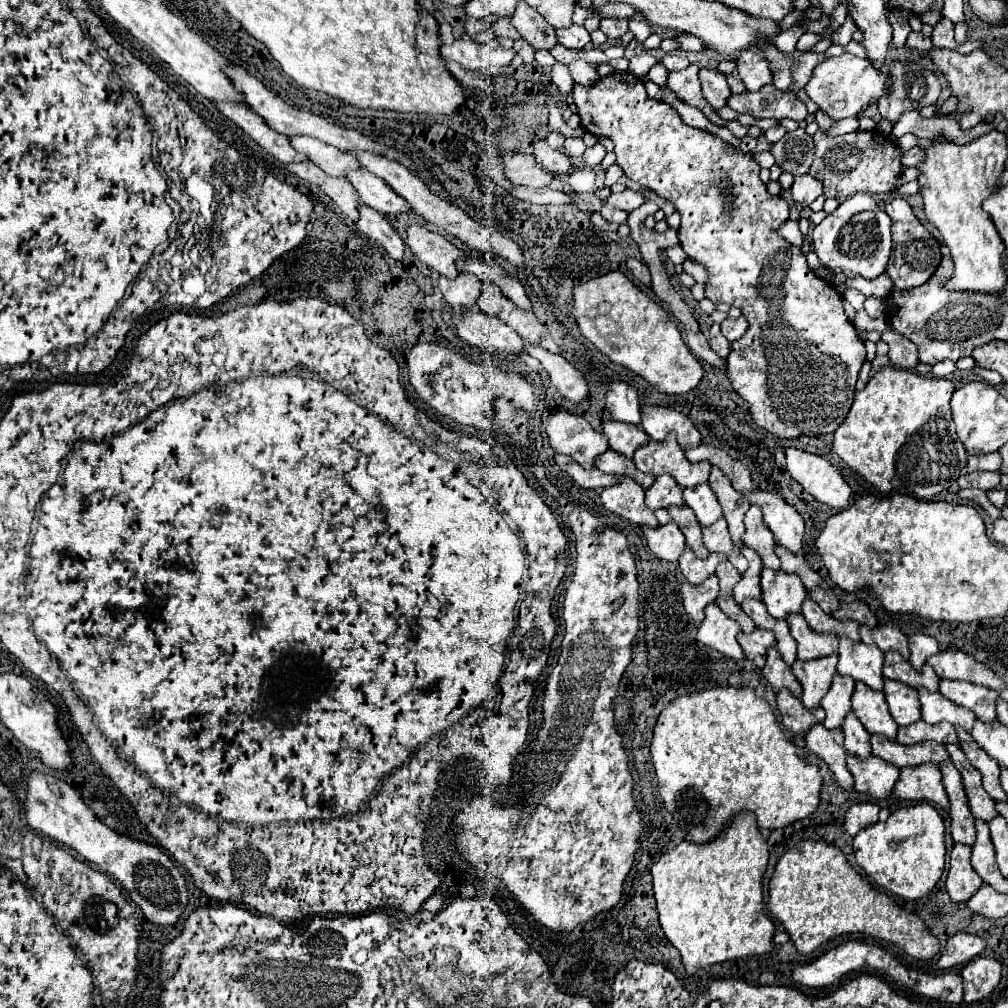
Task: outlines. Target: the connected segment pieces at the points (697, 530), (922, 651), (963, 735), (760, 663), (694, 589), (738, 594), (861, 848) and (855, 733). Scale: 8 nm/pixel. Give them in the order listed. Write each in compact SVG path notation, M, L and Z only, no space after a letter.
M683 506L683 508L669 508L669 514L671 514L673 520L679 524L681 532L683 532L685 538L687 538L687 546L695 552L695 556L701 558L701 560L707 558L709 552L707 552L707 548L703 546L703 532L701 532L701 526L699 526L693 510L687 508L687 506Z
M913 634L913 636L909 636L909 652L911 652L911 658L909 658L911 666L921 672L927 658L933 654L939 654L941 650L939 650L939 644L935 638L925 636L925 634Z
M957 730L957 736L959 736L959 746L967 754L969 762L983 774L985 792L993 796L997 802L1007 802L1007 794L999 784L1001 768L997 766L997 762L987 752L983 752L983 748L975 740L971 740L971 734L967 734L965 730Z
M755 630L755 634L739 634L739 644L745 652L745 656L757 666L757 668L763 668L765 666L765 656L767 656L767 650L771 646L775 646L775 636L767 630Z
M711 576L707 578L707 582L703 582L703 586L691 586L685 582L681 586L681 594L683 594L685 612L699 626L705 620L705 608L713 604L719 596L719 580L717 576Z
M743 548L741 554L747 558L749 568L743 574L741 582L733 590L733 598L735 598L737 604L743 604L743 600L747 600L747 598L761 600L761 594L763 594L763 590L761 590L761 568L763 568L763 562L761 562L759 554L755 554L755 550L751 550L751 548Z
M931 804L893 812L885 822L863 828L853 840L855 860L873 882L905 900L927 896L945 870L945 824Z
M853 712L847 714L847 718L845 718L843 734L845 734L845 744L843 746L851 756L861 758L861 760L871 756L871 744L869 744L871 734L863 728L863 724L859 722L859 718Z

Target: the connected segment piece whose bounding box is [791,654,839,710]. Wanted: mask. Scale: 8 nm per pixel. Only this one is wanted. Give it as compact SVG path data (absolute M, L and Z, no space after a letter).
M831 654L827 658L819 658L811 662L795 660L795 664L791 666L793 674L803 686L801 702L807 710L819 708L821 698L827 694L827 690L831 688L833 676L837 674L837 662L839 662L837 654Z

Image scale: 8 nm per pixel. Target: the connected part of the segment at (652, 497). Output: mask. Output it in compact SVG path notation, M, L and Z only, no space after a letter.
M659 476L655 484L645 492L645 504L651 510L669 508L669 506L683 506L681 486L671 476Z

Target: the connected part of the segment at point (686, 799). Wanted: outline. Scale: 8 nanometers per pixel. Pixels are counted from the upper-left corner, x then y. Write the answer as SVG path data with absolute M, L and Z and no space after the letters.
M715 686L671 700L657 718L651 740L651 758L663 806L691 840L699 844L719 834L721 826L725 826L739 810L751 810L757 816L759 828L775 830L807 818L819 804L819 768L805 760L803 750L779 728L767 700L759 698L751 688Z

